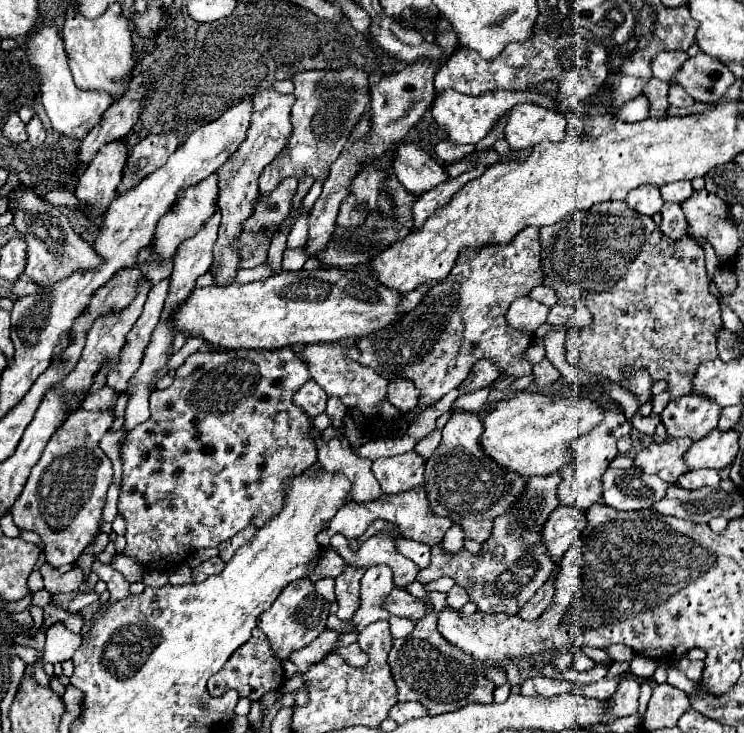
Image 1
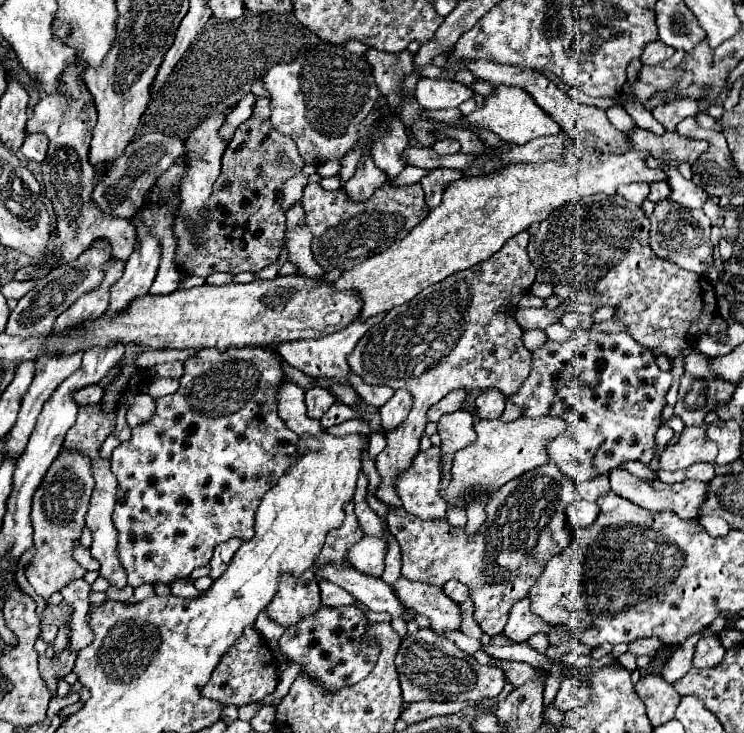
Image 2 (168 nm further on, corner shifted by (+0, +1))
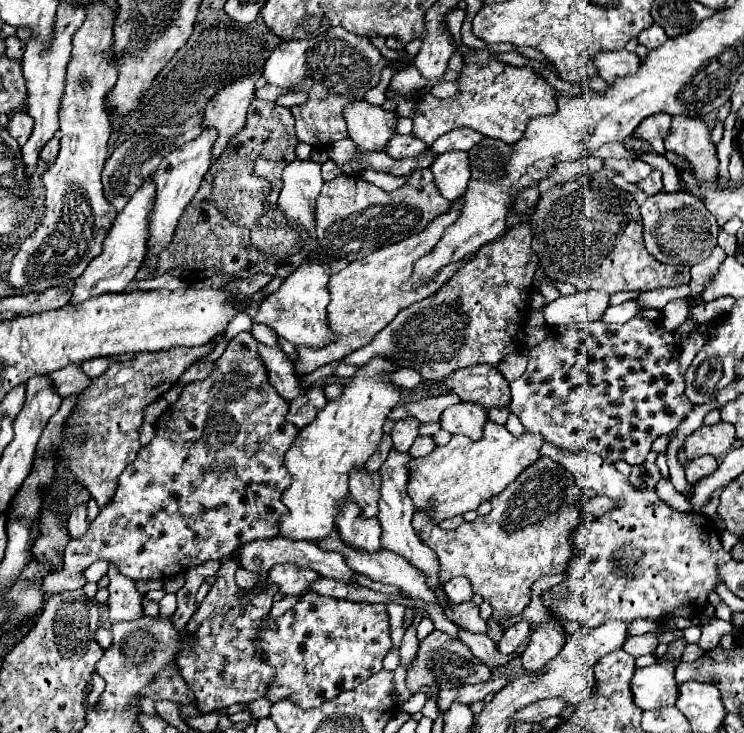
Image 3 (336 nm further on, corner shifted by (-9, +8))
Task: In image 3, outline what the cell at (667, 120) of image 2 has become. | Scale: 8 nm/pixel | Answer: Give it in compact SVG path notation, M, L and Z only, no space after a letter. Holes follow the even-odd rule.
M651 115L649 119L645 119L645 123L637 127L633 137L645 139L657 153L665 153L663 139L669 133L669 127L671 127L669 123L671 123L671 115Z

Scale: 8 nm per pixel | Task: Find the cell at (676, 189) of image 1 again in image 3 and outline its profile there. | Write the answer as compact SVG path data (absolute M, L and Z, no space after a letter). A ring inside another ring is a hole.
M653 171L649 175L649 179L643 179L643 183L637 185L645 195L657 195L659 191L663 191L663 181L661 181L661 173Z

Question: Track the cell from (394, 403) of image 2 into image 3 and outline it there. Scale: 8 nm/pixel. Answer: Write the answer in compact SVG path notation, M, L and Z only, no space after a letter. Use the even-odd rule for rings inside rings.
M403 419L403 421L395 421L395 427L391 431L393 437L393 449L399 453L407 453L409 447L413 445L413 441L417 439L417 419Z

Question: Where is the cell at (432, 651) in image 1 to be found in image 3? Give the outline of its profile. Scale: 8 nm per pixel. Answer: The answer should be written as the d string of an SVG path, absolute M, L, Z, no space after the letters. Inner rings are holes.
M433 631L427 635L421 645L417 659L413 661L413 667L407 669L407 687L415 693L419 687L429 687L437 683L441 689L457 689L469 683L483 683L491 679L491 669L485 667L461 641L449 637L443 631Z

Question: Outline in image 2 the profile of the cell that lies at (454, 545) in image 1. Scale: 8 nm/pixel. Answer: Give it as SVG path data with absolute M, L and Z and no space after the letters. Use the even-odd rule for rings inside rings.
M451 507L447 508L447 520L451 526L462 527L465 526L467 522L466 511L460 507Z

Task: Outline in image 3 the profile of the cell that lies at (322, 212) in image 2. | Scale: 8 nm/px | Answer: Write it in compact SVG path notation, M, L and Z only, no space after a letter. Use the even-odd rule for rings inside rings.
M419 169L415 171L399 189L395 191L383 191L379 187L375 187L373 183L361 179L361 175L339 175L337 179L325 181L323 189L317 197L317 205L315 205L315 225L317 225L317 241L319 247L335 261L357 261L363 259L365 255L399 243L405 237L417 235L421 233L435 217L447 213L451 209L451 201L447 201L445 197L439 195L437 185L433 183L433 173L431 169Z

